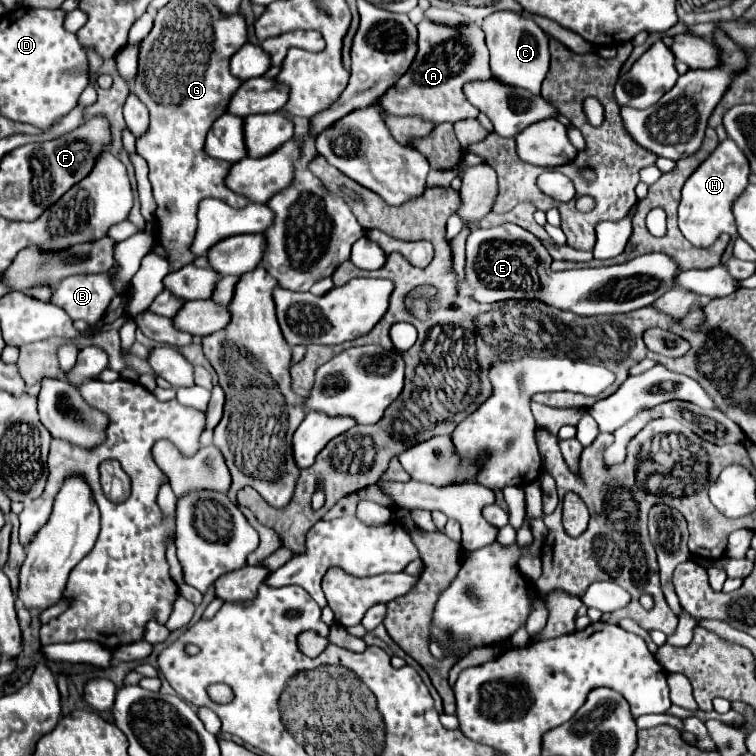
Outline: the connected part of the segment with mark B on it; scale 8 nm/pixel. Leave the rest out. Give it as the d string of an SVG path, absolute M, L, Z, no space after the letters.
M105 272L63 278L55 286L51 302L63 308L71 320L85 320L89 326L95 326L103 318L113 296L115 288L111 286L109 272Z

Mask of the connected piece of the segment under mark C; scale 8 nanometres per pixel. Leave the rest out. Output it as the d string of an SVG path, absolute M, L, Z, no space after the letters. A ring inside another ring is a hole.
M495 12L483 20L483 32L487 36L487 48L491 52L491 72L497 80L509 86L521 86L540 95L541 82L549 68L547 34L531 20L515 12Z

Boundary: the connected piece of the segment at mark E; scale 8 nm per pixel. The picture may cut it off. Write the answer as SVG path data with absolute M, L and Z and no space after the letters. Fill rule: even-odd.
M503 224L489 230L475 228L467 238L465 280L471 288L471 298L477 302L499 302L511 298L541 300L543 304L575 312L577 316L631 312L649 306L661 294L671 290L675 272L677 264L661 252L651 252L617 266L553 272L551 256L545 246L531 232L515 224Z

